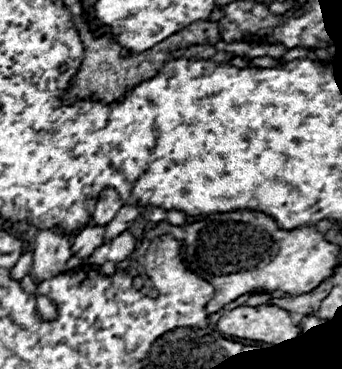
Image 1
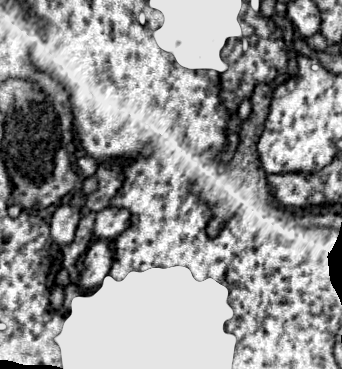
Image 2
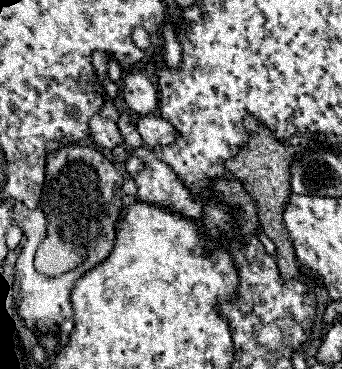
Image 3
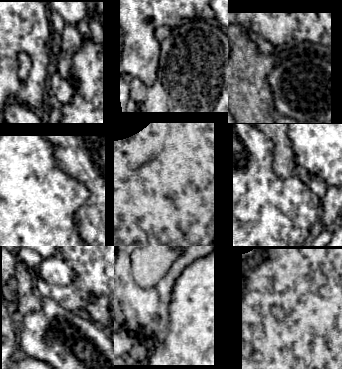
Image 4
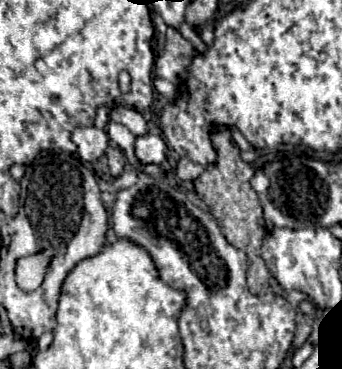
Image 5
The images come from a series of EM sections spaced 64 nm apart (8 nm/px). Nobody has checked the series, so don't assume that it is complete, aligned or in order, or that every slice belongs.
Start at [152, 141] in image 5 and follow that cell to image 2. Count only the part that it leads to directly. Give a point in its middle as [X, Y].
[109, 221]

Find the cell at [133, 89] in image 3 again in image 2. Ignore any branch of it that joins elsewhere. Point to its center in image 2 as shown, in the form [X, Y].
[98, 261]

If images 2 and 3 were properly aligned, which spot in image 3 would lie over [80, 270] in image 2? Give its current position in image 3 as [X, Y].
[120, 84]

